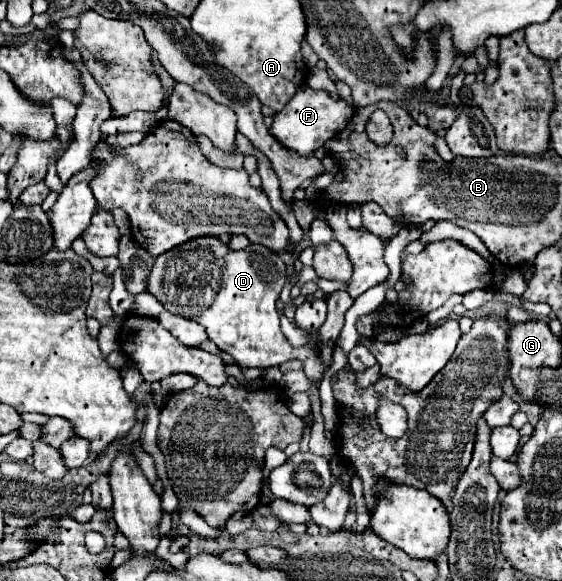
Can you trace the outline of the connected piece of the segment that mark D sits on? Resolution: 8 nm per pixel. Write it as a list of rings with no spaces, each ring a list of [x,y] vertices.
[[[214,235],[190,239],[154,259],[146,291],[152,293],[170,313],[196,319],[206,327],[210,341],[234,357],[240,367],[272,367],[288,359],[300,359],[304,373],[316,381],[322,373],[318,351],[290,347],[280,331],[276,301],[286,283],[286,267],[274,251],[260,243],[232,251]]]

